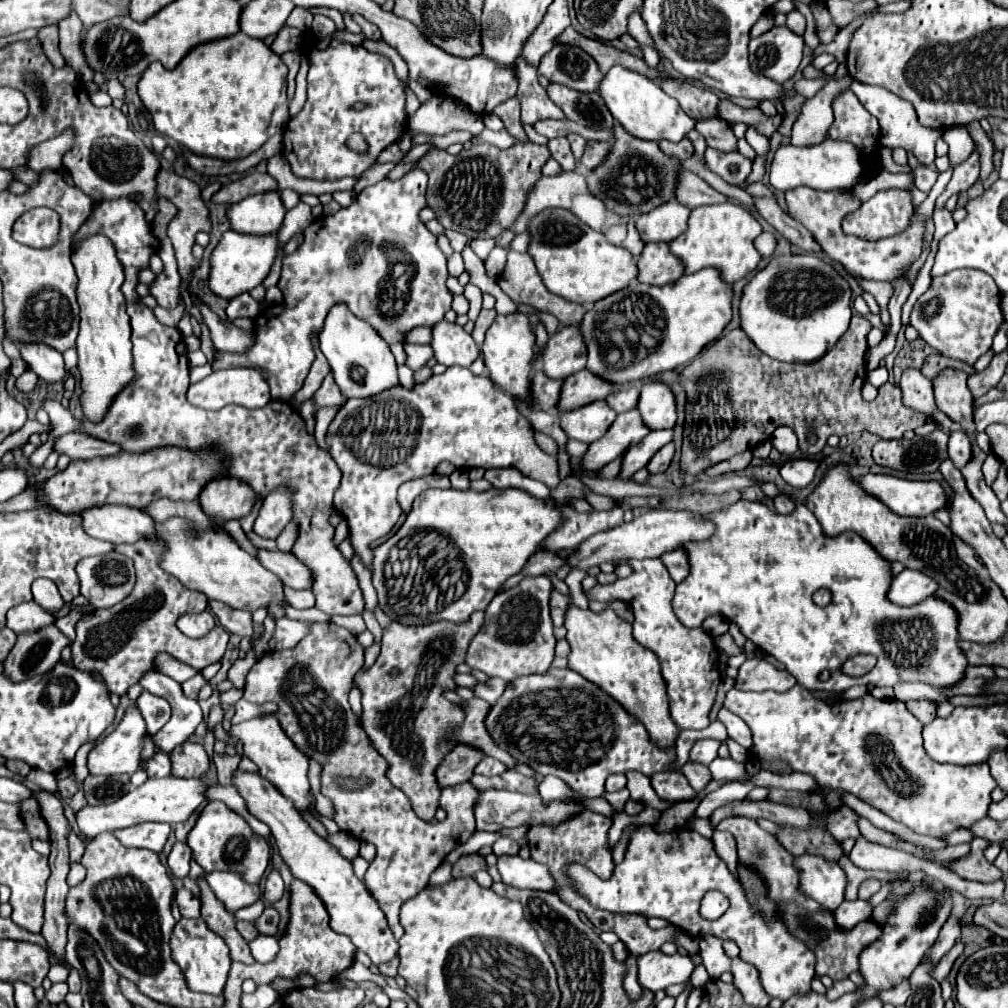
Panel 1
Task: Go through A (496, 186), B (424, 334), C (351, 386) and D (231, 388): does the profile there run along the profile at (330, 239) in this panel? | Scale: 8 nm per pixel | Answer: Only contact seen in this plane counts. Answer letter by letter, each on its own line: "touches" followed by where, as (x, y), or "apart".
A: touches (427, 182)
B: touches (415, 327)
C: touches (356, 316)
D: touches (235, 367)

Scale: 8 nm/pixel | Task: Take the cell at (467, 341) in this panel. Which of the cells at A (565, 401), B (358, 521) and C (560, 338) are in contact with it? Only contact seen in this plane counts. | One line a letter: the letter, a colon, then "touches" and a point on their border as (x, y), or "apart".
A: apart
B: touches (458, 366)
C: apart

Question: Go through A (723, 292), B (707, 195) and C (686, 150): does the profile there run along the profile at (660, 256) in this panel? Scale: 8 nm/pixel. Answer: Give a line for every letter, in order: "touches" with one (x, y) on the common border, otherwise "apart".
A: touches (658, 285)
B: apart
C: apart

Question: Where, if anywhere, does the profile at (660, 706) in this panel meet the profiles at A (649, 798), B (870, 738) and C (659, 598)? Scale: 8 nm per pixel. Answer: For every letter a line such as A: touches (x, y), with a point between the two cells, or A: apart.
A: apart
B: apart
C: touches (650, 650)

